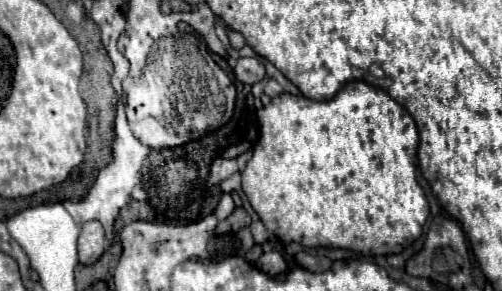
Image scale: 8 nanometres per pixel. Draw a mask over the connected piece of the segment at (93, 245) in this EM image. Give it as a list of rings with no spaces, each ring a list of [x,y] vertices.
[[[89,221],[79,235],[79,263],[93,265],[105,251],[105,231],[99,221]]]

